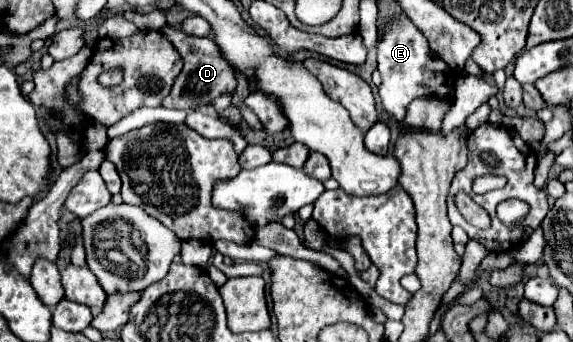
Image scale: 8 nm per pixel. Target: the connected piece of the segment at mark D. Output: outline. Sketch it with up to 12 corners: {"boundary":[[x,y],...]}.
{"boundary":[[161,32],[185,62],[165,108],[203,108],[235,90],[211,38]]}

